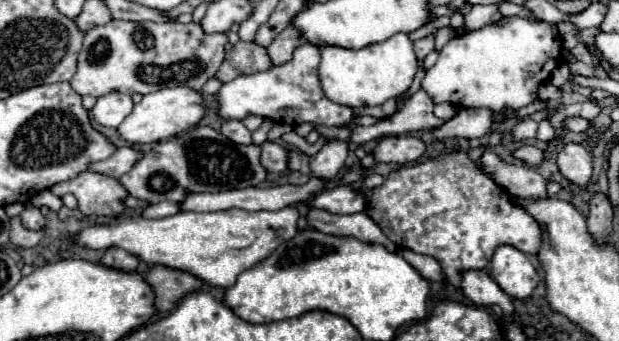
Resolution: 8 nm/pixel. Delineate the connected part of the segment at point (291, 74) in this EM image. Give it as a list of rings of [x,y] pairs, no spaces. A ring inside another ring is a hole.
[[[301,44],[295,48],[293,58],[281,66],[271,66],[265,72],[243,74],[231,82],[225,82],[219,92],[215,94],[219,110],[217,114],[225,120],[243,120],[251,114],[269,118],[273,122],[299,126],[303,122],[315,122],[321,126],[349,126],[355,116],[373,116],[373,118],[389,118],[395,114],[395,102],[385,102],[383,106],[363,106],[363,108],[349,108],[331,102],[319,84],[319,48],[311,44]]]

